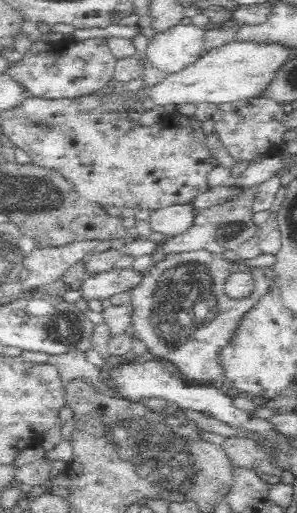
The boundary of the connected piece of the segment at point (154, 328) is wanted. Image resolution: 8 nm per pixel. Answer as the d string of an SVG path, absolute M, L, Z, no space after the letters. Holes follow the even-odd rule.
M207 249L171 253L146 269L140 282L131 289L131 305L134 313L130 333L136 344L153 355L155 361L165 359L173 363L179 375L183 377L183 383L200 385L213 383L226 374L226 368L222 363L222 352L238 337L247 313L257 305L259 299L267 295L267 291L271 290L273 278L272 268L269 266L249 267L243 259L228 260L223 258L222 254L211 253ZM241 269L254 274L255 289L247 299L233 301L223 293L223 282L228 273Z

